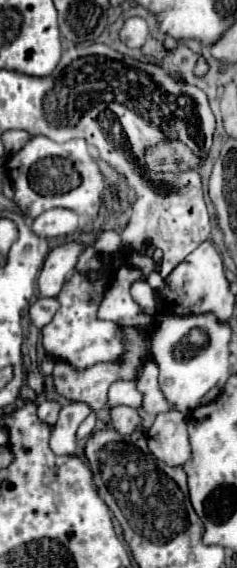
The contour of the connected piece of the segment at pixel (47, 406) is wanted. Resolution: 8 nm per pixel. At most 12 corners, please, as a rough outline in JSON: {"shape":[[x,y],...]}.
{"shape":[[43,401],[41,421],[53,425],[61,411],[57,401]]}

